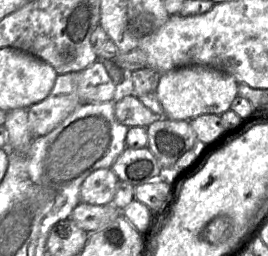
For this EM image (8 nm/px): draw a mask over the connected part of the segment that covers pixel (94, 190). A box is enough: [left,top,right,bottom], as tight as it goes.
[80,168,117,206]

